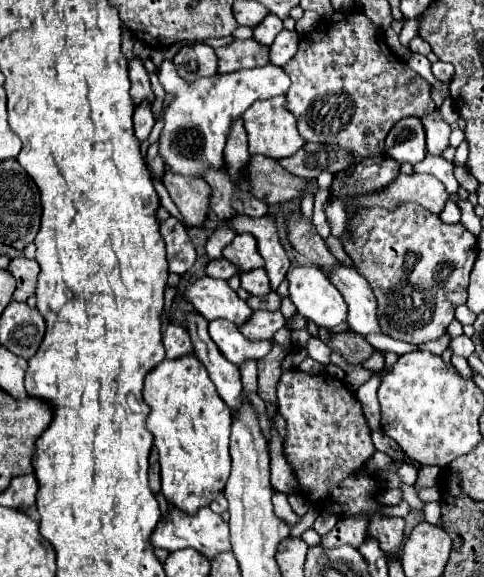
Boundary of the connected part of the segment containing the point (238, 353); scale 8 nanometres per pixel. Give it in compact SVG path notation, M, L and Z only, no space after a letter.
M212 320L208 324L208 334L214 340L214 344L218 346L218 350L222 352L222 356L228 358L228 362L232 362L236 366L244 364L246 360L260 360L272 348L270 340L258 340L258 342L246 340L238 332L236 324L232 324L228 320Z

